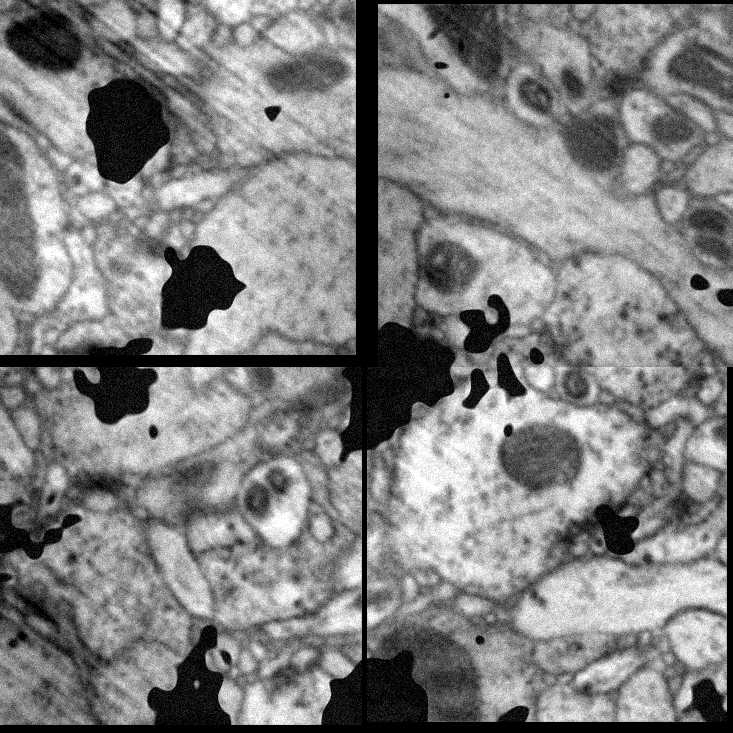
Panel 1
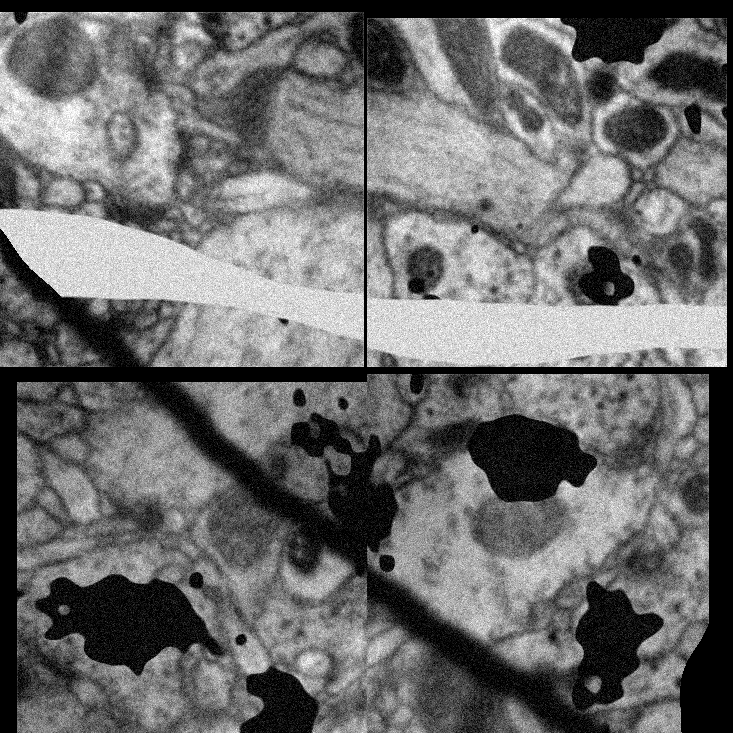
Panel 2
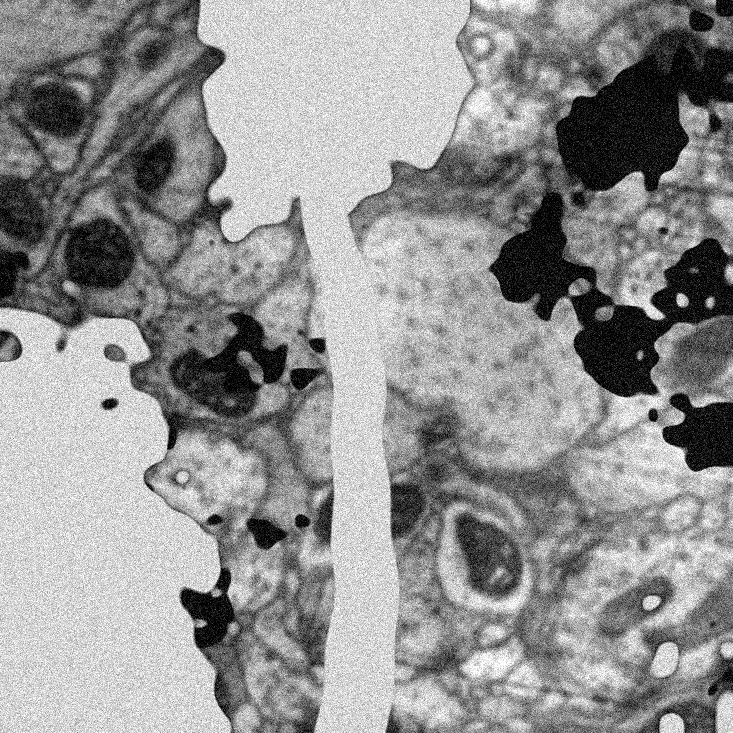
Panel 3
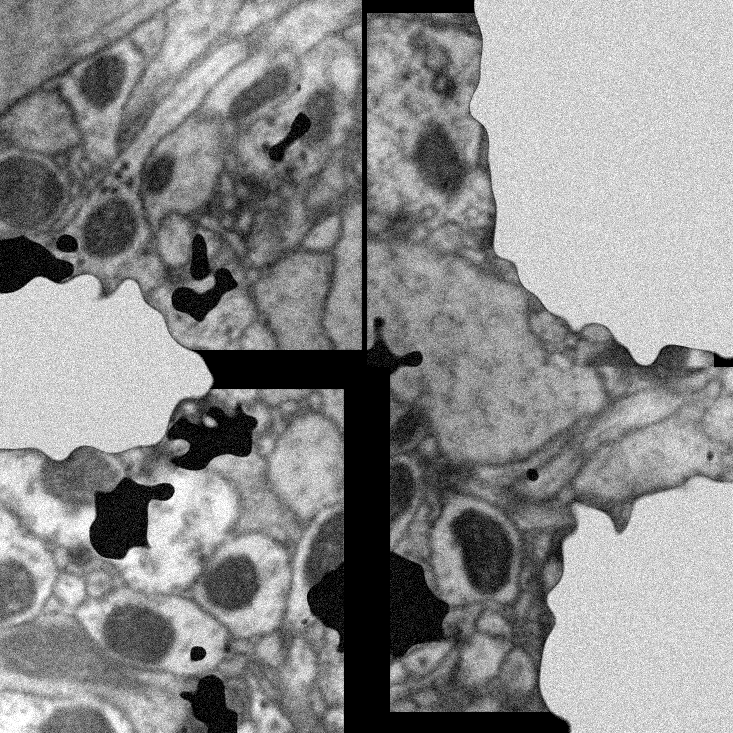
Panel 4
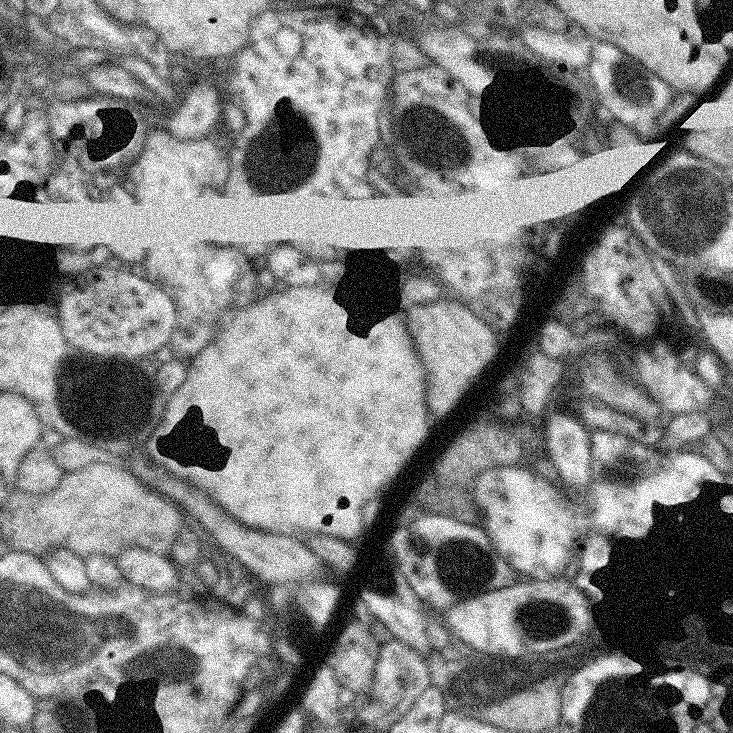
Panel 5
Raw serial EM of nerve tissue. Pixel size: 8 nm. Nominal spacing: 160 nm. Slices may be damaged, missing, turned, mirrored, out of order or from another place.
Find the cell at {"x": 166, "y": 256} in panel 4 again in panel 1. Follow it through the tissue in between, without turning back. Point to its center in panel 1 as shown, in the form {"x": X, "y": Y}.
{"x": 640, "y": 171}

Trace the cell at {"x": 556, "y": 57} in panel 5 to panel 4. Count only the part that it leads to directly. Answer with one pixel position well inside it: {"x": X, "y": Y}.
{"x": 149, "y": 37}

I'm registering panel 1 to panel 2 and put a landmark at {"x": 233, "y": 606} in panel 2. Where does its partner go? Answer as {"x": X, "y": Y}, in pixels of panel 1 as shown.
{"x": 197, "y": 567}

